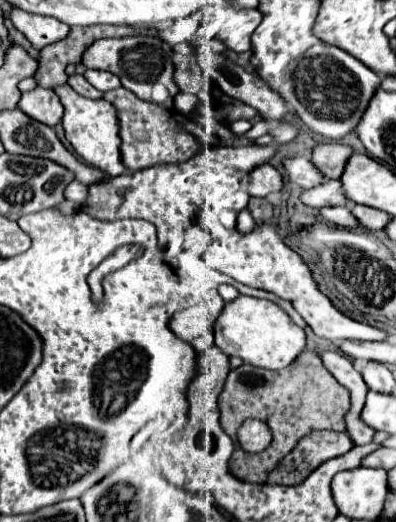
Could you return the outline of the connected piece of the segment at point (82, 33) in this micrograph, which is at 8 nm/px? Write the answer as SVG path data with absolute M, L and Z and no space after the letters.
M91 25L91 27L73 27L71 33L49 47L45 47L37 57L35 81L39 87L51 89L63 85L67 81L65 67L77 65L81 61L83 51L97 39L103 37L125 37L131 33L149 33L147 29L137 27L115 27L115 25Z

